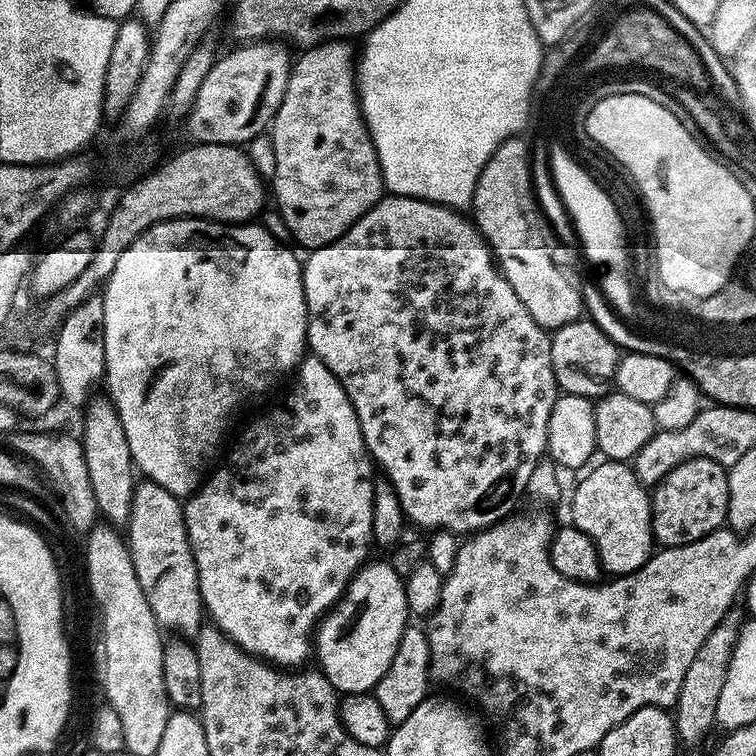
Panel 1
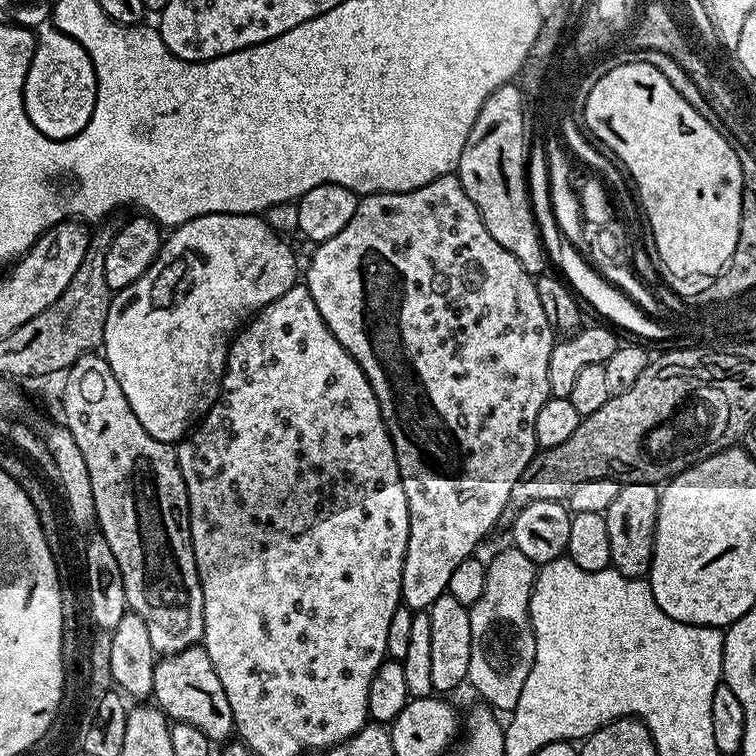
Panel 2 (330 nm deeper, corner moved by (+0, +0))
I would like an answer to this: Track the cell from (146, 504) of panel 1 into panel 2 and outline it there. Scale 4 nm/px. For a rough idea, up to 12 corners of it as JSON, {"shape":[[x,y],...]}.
{"shape":[[202,646],[157,659],[152,696],[169,721],[214,742],[230,701]]}

